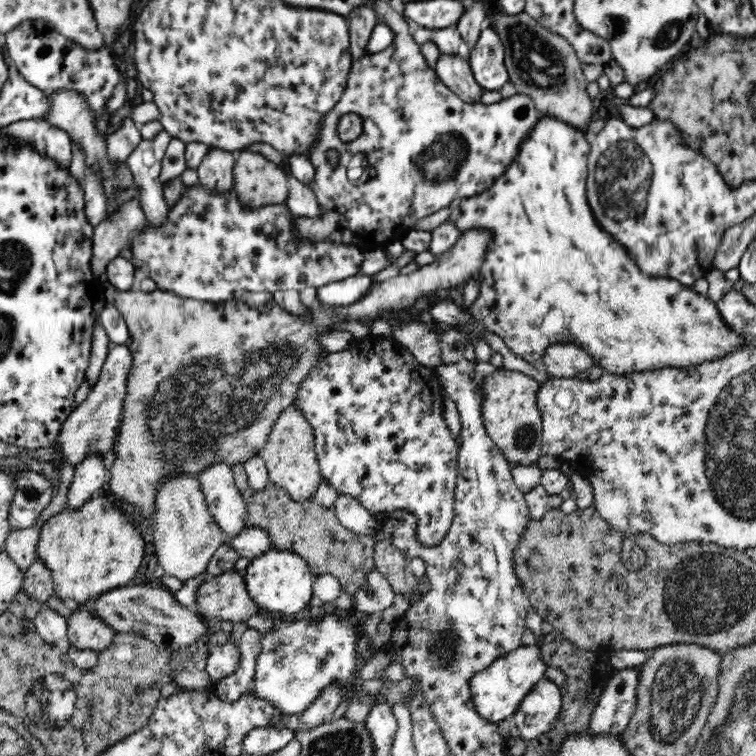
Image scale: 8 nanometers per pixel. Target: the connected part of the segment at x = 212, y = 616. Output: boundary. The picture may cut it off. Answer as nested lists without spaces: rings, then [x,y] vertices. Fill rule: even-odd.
[[[227,571],[219,576],[209,576],[197,590],[197,612],[206,620],[221,620],[228,624],[246,622],[250,616],[257,614],[259,608],[246,589],[244,572]]]

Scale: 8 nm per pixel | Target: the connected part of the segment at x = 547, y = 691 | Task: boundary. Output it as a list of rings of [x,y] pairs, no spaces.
[[[546,677],[539,680],[514,714],[520,730],[519,737],[529,741],[546,734],[558,718],[562,708],[561,698],[560,686]]]

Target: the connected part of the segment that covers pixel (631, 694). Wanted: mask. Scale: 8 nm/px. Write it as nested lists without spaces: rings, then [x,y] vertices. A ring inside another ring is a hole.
[[[636,667],[615,671],[600,695],[587,732],[592,735],[608,733],[620,737],[638,706],[636,688],[638,688]]]

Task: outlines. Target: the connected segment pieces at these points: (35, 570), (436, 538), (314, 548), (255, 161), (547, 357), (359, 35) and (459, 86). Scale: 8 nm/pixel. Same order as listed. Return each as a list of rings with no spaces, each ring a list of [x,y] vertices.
[[[36,560],[25,573],[22,593],[36,604],[54,602],[52,572],[40,560]]]
[[[370,332],[362,338],[354,337],[344,350],[326,352],[304,377],[294,403],[314,428],[320,471],[323,480],[336,489],[336,495],[356,499],[373,516],[394,510],[411,512],[419,544],[436,546],[454,520],[459,454],[456,438],[442,414],[445,399],[435,368],[418,362],[393,336],[376,337]]]
[[[269,482],[264,491],[254,493],[249,490],[243,496],[248,511],[247,518],[244,518],[246,526],[264,529],[275,549],[295,552],[306,561],[316,576],[330,574],[338,578],[344,592],[354,600],[358,590],[362,590],[364,578],[375,570],[374,537],[356,534],[342,526],[333,512],[335,506],[324,509],[310,499],[296,502],[272,482]]]
[[[246,148],[235,162],[233,187],[246,207],[284,203],[289,194],[287,177],[279,165]]]
[[[558,342],[546,348],[540,364],[554,378],[577,378],[596,362],[583,348]]]
[[[368,6],[355,8],[347,19],[350,33],[350,52],[353,60],[360,60],[364,54],[368,53],[366,45],[378,22],[376,12],[372,7]]]
[[[465,53],[444,54],[437,60],[435,71],[440,81],[468,104],[478,104],[482,100],[482,86],[476,82]]]

